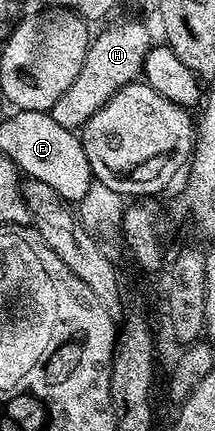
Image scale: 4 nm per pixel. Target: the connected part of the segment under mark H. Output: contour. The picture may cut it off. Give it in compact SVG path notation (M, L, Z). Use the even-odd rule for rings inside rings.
M129 18L126 22L117 22L106 30L101 30L92 35L87 49L81 55L81 67L71 80L71 88L55 100L52 108L52 116L60 127L74 132L80 131L81 127L91 120L101 108L122 86L138 81L142 77L145 57L155 45L155 39L149 35L149 30L137 18Z

